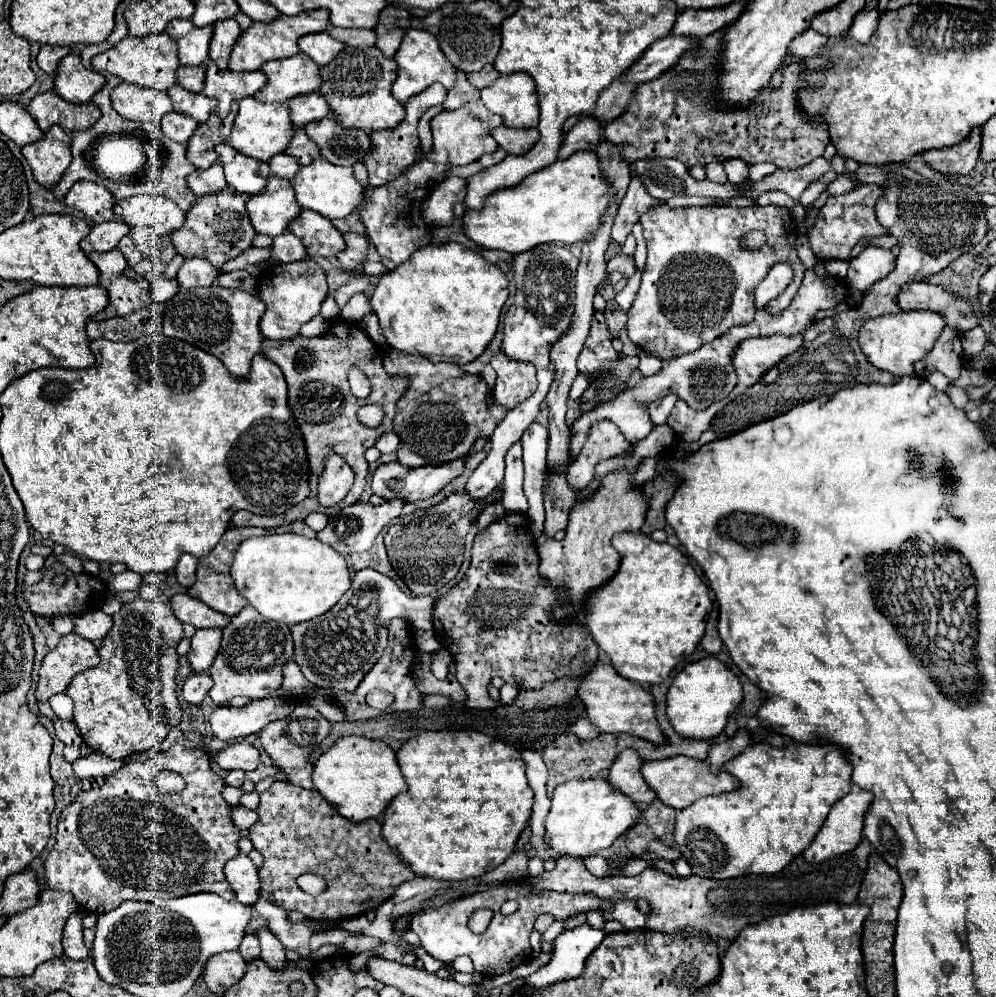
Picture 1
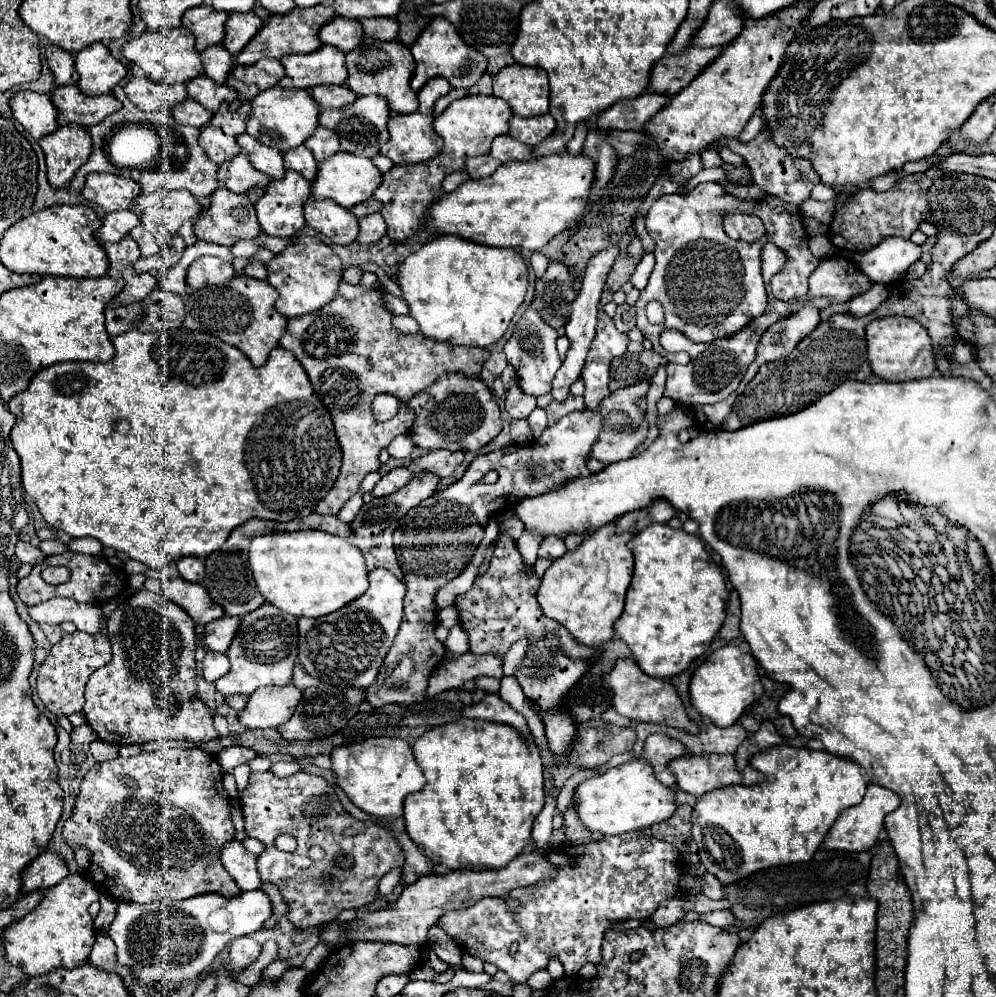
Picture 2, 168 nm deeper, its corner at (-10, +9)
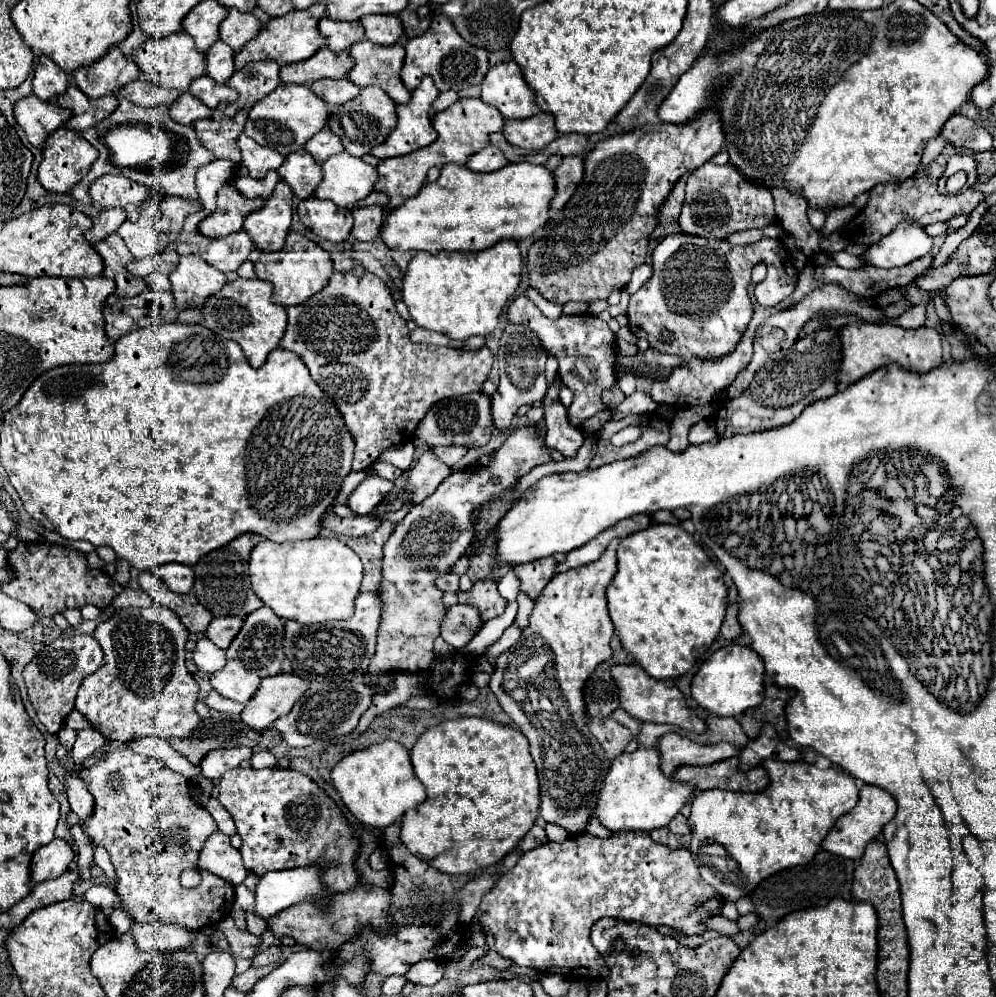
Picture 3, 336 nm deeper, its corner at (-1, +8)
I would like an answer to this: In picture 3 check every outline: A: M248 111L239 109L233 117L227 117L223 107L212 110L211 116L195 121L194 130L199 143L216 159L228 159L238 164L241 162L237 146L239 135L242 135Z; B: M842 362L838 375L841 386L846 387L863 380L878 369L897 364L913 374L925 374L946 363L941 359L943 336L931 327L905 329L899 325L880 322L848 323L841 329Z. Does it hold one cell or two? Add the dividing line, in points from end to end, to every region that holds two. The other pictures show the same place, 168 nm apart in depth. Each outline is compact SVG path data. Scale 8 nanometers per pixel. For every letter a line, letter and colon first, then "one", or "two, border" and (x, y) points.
A: one
B: one

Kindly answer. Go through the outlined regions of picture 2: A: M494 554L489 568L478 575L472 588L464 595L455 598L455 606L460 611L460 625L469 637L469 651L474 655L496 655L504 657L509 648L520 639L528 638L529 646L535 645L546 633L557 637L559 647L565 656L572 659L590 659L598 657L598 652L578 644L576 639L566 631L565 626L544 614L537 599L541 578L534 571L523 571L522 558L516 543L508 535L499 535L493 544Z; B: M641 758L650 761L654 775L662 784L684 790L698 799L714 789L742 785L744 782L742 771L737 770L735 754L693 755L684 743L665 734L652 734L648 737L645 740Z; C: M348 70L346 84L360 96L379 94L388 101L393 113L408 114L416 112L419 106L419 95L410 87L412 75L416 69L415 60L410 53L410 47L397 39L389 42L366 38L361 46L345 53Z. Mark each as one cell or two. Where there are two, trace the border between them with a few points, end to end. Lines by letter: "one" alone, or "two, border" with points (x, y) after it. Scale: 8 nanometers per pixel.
A: one
B: two, border (692, 755), (675, 757), (667, 765), (673, 773), (676, 787)
C: one

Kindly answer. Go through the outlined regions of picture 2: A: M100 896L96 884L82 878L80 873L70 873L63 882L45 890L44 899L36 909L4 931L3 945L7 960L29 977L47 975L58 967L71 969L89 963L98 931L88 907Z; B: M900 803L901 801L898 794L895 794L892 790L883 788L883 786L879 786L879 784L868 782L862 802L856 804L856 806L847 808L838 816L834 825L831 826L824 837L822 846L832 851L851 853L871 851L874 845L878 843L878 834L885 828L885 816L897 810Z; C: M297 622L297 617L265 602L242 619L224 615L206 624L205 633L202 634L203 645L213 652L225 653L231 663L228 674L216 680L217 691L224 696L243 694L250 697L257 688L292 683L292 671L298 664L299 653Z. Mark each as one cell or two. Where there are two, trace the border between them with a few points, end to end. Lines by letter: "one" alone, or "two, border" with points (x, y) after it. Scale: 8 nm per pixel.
A: one
B: one
C: two, border (241, 619), (233, 636), (225, 652)

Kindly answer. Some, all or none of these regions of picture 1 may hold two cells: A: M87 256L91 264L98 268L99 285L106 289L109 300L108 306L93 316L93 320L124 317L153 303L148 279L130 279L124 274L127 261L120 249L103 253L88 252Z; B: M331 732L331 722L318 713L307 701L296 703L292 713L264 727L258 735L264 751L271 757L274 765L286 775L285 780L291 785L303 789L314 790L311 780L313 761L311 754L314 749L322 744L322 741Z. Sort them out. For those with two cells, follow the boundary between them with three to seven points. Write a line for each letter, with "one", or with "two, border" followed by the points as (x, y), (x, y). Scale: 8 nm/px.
A: one
B: one

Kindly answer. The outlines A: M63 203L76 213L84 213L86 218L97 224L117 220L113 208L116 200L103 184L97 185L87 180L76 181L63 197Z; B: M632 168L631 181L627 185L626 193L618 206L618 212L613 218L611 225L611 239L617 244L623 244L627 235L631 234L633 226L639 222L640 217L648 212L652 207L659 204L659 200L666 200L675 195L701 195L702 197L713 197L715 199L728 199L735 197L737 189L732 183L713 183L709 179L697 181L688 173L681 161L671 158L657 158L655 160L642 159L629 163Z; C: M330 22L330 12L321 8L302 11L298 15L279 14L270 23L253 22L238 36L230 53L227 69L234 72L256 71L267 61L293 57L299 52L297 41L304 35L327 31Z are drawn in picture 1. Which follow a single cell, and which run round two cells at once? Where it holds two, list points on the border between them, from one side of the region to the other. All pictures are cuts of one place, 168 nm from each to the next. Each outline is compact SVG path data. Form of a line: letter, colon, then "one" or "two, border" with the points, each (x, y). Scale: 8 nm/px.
A: one
B: two, border (635, 162), (633, 168), (640, 175), (646, 190), (652, 196), (659, 199)
C: one

